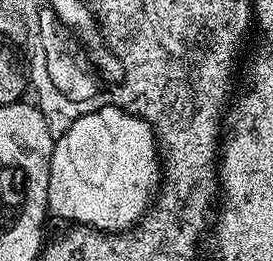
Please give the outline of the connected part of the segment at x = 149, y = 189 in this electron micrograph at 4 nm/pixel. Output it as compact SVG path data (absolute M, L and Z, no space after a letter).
M107 105L75 119L65 134L52 143L47 209L52 217L101 232L128 231L146 215L161 184L158 141L151 127L135 113Z

